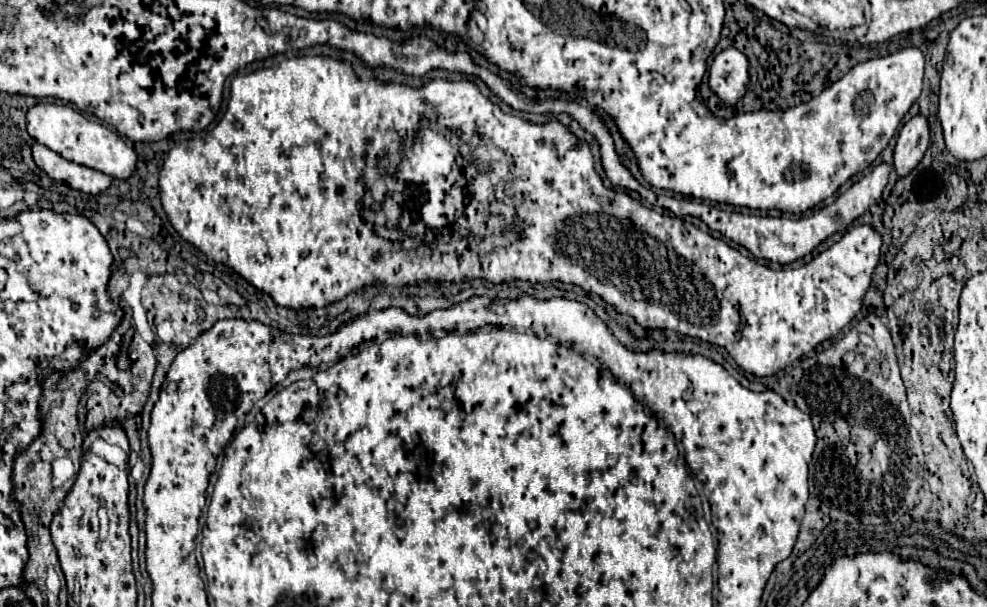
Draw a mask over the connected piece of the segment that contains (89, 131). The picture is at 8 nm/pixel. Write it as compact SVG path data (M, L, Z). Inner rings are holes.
M36 104L28 110L28 134L44 144L46 148L58 152L62 158L94 168L98 172L104 172L112 178L128 180L136 170L136 152L134 148L126 146L126 142L112 130L108 130L102 124L96 124L88 118L84 118L80 112L76 112L70 106L64 104Z

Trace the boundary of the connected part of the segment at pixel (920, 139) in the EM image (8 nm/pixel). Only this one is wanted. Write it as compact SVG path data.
M924 116L910 118L902 126L896 148L894 148L894 170L900 178L910 174L918 166L928 144L930 144L928 120Z

